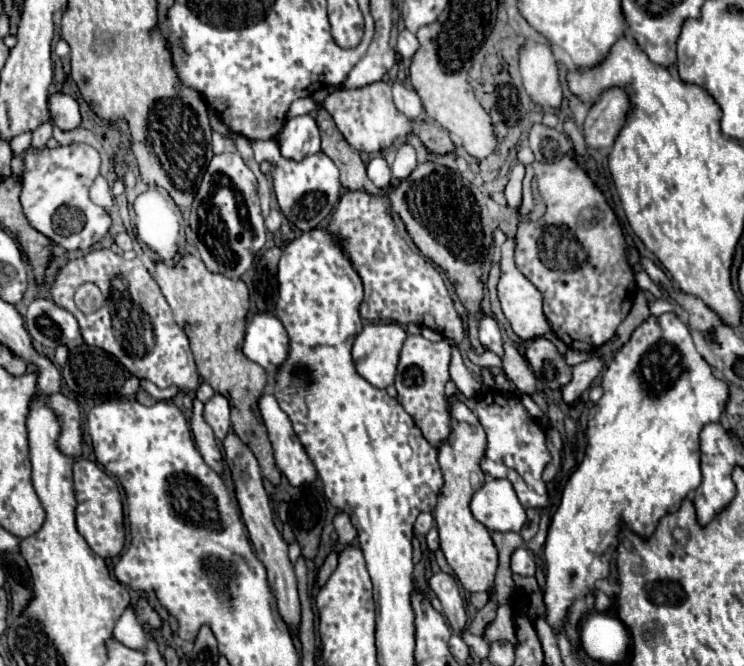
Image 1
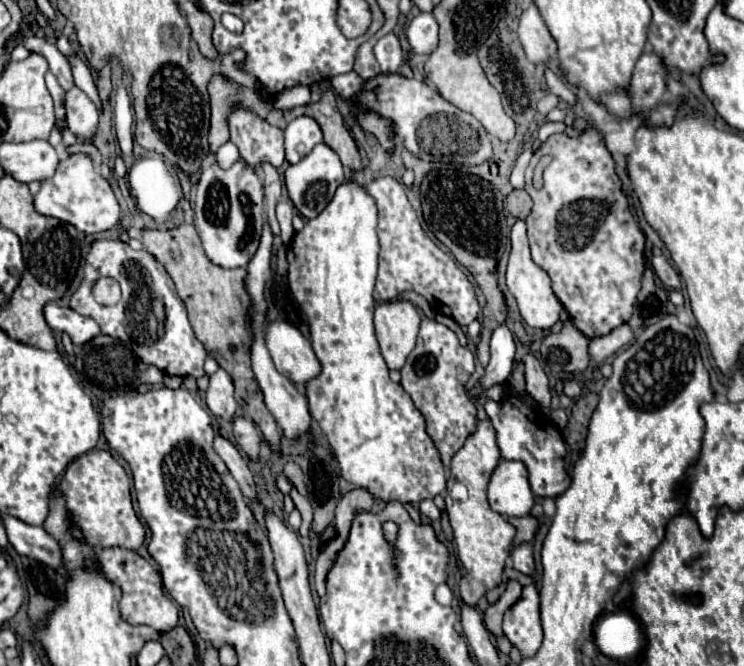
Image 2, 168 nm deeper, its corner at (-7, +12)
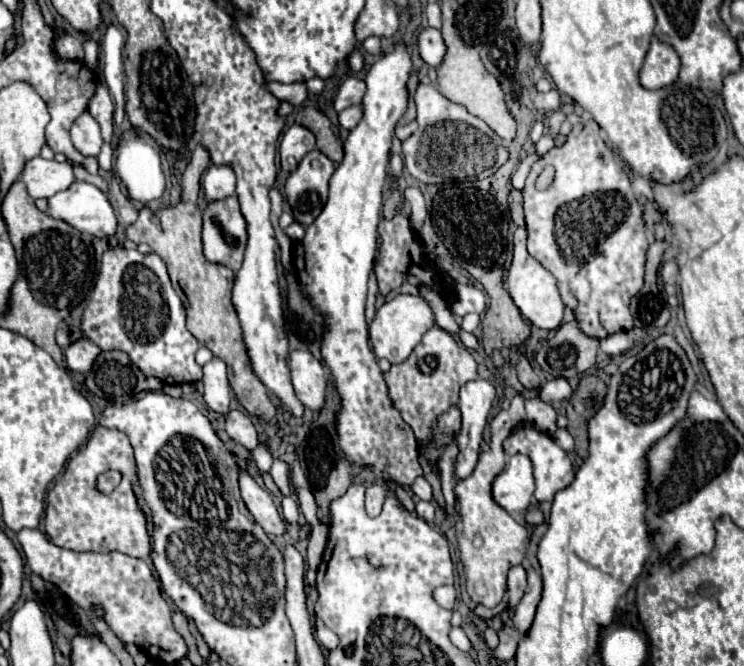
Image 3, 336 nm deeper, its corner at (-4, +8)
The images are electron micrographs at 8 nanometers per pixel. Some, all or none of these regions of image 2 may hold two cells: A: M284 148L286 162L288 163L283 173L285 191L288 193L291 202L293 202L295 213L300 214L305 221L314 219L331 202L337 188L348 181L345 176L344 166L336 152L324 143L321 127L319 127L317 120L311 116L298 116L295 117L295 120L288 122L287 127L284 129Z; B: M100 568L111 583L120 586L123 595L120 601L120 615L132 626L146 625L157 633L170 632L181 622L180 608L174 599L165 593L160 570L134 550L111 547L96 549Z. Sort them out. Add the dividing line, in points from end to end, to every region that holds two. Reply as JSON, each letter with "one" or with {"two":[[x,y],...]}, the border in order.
{"A":{"two":[[323,143],[317,143],[299,161],[288,163]]},"B":"one"}

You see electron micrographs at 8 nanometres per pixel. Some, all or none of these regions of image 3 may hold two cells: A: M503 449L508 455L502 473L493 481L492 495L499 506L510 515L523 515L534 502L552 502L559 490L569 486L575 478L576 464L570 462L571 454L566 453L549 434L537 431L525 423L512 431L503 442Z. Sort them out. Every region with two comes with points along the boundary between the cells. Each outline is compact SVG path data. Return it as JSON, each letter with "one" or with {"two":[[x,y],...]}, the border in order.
{"A":{"two":[[508,456],[518,451],[523,452],[530,460],[534,478],[534,501]]}}

